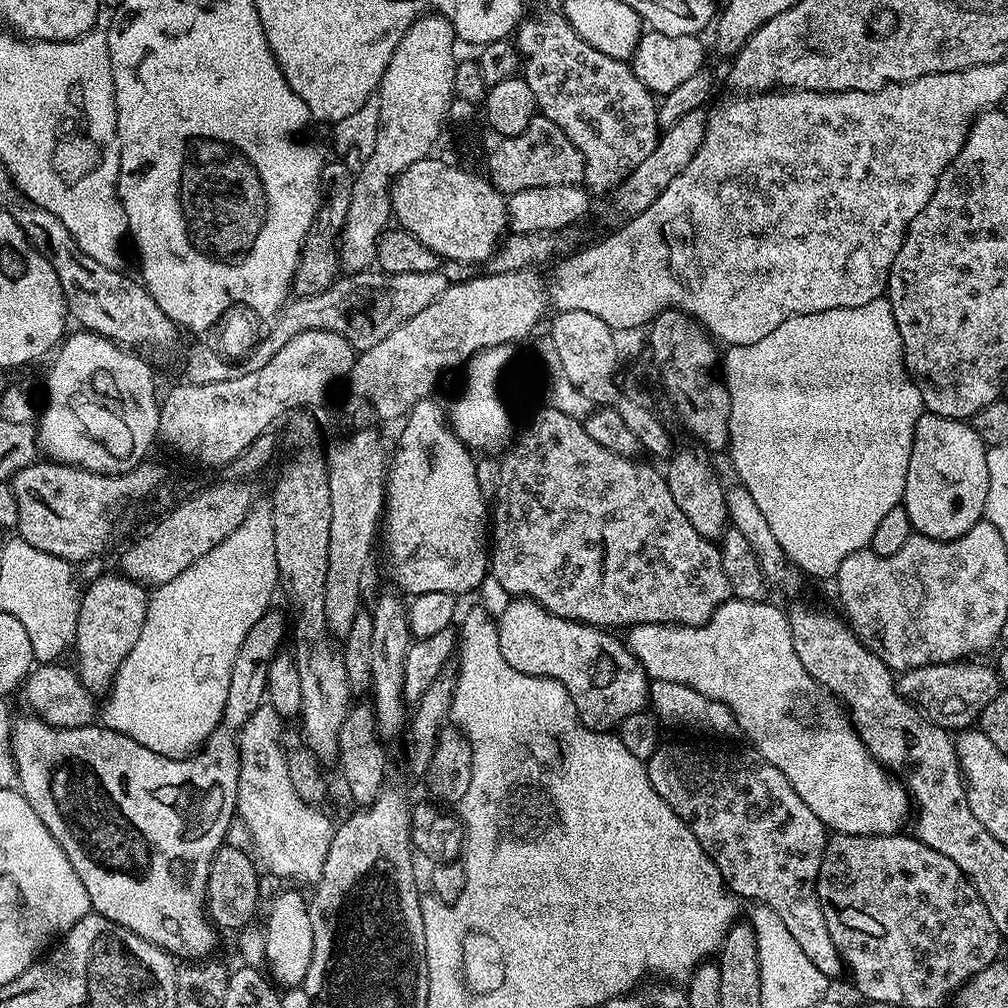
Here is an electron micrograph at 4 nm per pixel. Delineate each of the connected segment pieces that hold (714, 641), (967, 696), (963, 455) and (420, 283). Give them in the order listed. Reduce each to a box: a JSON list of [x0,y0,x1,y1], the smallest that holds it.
[[626,598,910,836],[897,662,1002,730],[902,414,990,540],[238,260,473,374]]

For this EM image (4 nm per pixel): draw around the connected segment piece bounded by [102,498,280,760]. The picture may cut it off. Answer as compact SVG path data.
M257 499L246 518L218 546L214 546L198 562L186 566L178 578L155 585L148 597L146 622L142 634L134 642L134 650L126 654L126 662L116 671L112 687L102 704L103 727L134 738L146 750L166 758L183 760L191 757L207 740L208 735L224 719L226 694L230 690L230 670L238 658L238 646L250 634L250 626L269 611L272 595L280 584L278 558L274 554L274 518L271 499Z

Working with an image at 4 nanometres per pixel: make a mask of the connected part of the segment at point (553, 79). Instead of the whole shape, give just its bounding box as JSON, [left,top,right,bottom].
[514,11,662,197]

